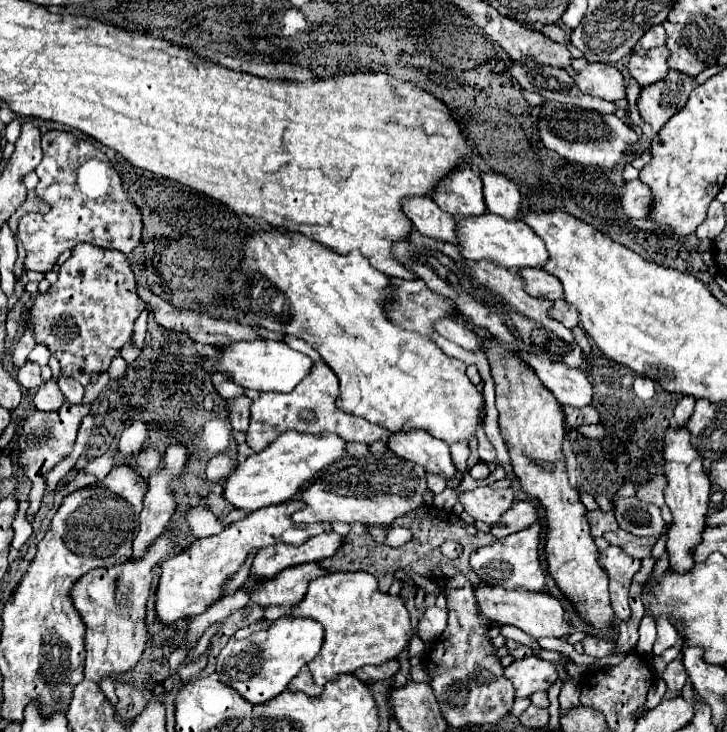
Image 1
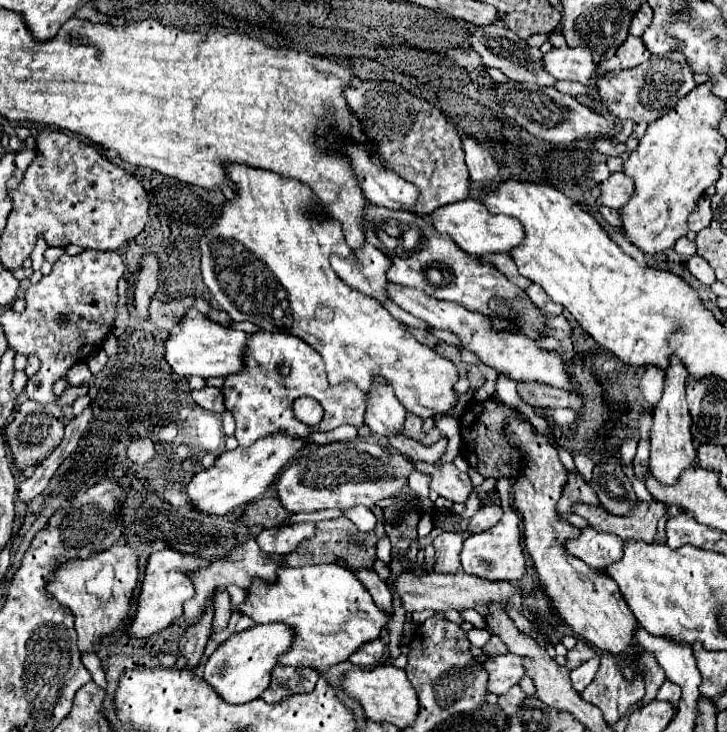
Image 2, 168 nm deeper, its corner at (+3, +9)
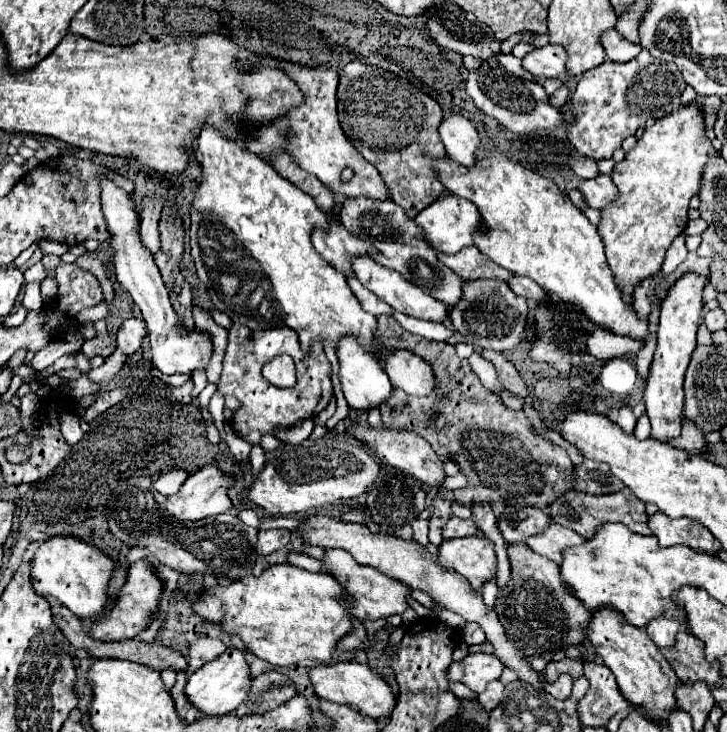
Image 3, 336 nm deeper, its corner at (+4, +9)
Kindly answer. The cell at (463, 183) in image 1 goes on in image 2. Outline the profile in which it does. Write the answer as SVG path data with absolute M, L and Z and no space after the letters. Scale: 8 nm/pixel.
M352 79L352 85L344 89L346 103L350 111L358 117L360 129L366 135L366 139L372 143L372 153L378 157L380 165L388 167L390 171L396 171L406 181L414 183L420 191L420 197L416 201L416 215L424 217L430 215L434 209L456 203L468 197L470 191L470 177L464 163L464 151L462 151L462 139L454 125L444 117L440 109L436 109L432 103L412 95L406 91L400 83L392 83L386 79Z

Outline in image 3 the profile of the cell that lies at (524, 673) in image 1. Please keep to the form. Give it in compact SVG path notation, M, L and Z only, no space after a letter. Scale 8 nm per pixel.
M485 653L467 655L463 663L465 663L463 683L475 693L483 693L485 687L491 681L497 681L505 669L505 665L495 655L485 655Z

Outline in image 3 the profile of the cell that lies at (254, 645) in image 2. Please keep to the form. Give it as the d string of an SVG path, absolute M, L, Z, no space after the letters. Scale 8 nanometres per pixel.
M227 647L227 651L221 653L217 659L205 663L201 669L189 675L185 693L189 701L205 715L225 715L225 713L233 713L243 701L247 701L247 693L251 691L251 685L253 685L253 675L249 671L245 653L237 647Z

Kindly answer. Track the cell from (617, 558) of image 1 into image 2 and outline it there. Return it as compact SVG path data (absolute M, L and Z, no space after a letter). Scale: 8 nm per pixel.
M584 527L576 539L568 539L566 553L584 561L588 567L606 569L622 557L624 541L612 533L600 533L596 529Z

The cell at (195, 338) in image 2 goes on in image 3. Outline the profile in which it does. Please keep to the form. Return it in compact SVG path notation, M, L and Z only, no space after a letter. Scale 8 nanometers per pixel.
M101 181L101 201L103 201L103 215L107 227L113 235L113 249L115 249L115 279L129 291L133 301L139 305L143 319L147 323L149 345L151 345L151 365L165 375L173 373L193 373L195 369L205 369L213 355L213 337L207 331L193 327L191 331L183 325L179 315L175 313L169 291L161 279L161 273L147 249L143 249L139 241L139 217L135 213L135 205L123 189L111 185L111 181Z

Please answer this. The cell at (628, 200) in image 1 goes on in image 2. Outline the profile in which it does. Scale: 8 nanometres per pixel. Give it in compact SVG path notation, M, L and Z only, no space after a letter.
M612 173L600 183L600 203L612 209L620 209L634 193L634 181L624 173Z

